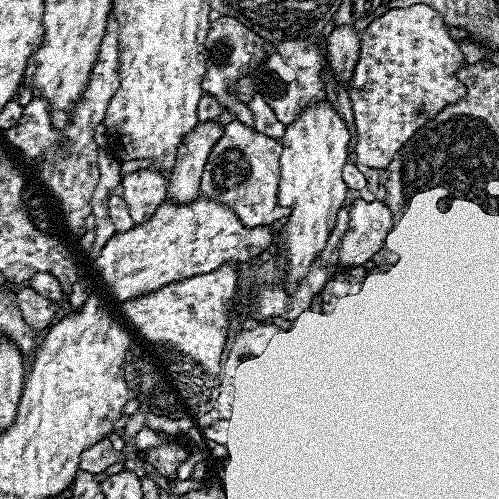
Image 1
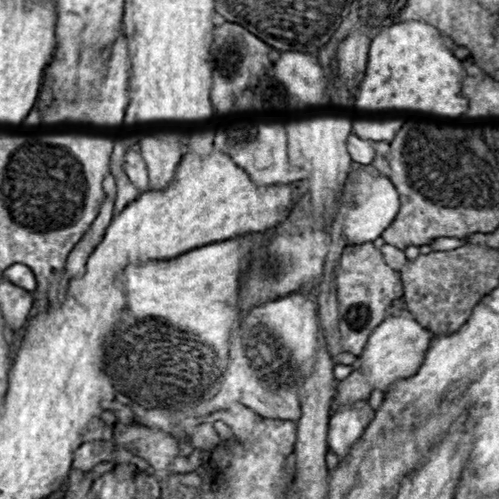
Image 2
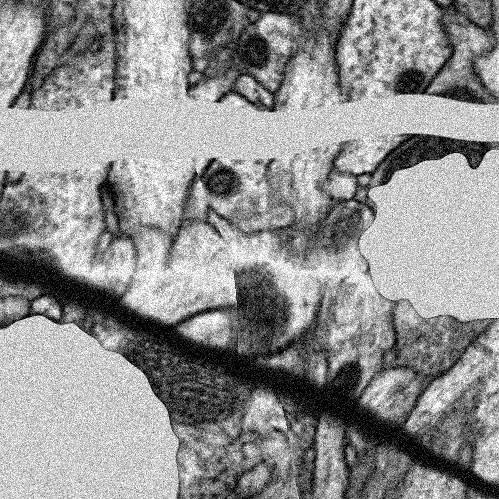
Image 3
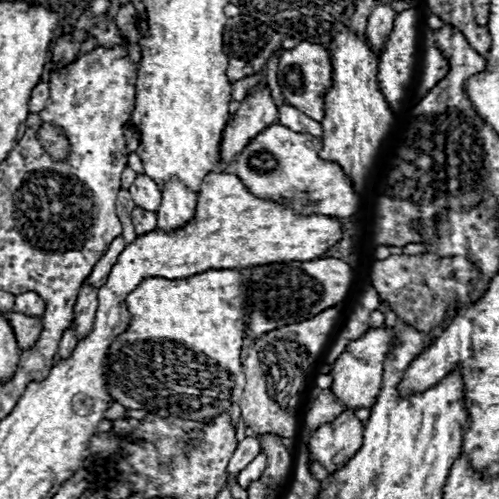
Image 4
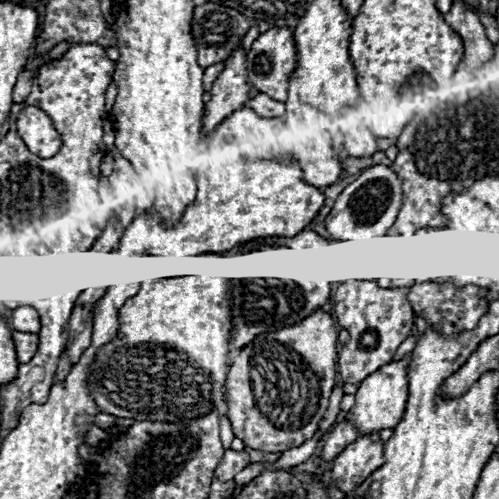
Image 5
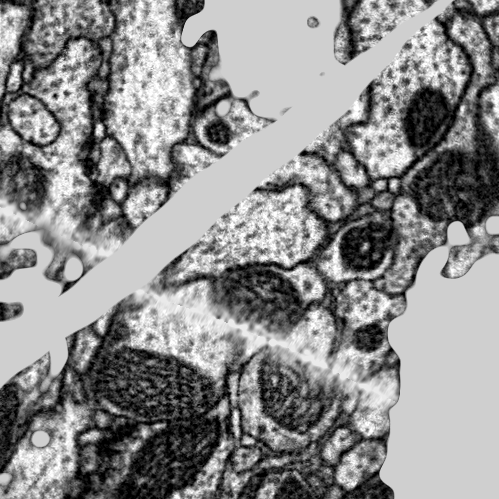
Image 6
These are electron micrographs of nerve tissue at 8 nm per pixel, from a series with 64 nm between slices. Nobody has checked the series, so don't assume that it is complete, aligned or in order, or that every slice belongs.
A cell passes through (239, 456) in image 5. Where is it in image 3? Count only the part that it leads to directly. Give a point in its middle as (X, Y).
(252, 456)

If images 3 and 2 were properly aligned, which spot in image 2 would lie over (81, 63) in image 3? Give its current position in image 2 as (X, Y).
(92, 74)

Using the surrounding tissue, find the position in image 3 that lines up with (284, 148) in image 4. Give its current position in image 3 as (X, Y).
(239, 166)

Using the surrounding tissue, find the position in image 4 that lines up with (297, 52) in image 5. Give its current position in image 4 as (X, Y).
(326, 70)

